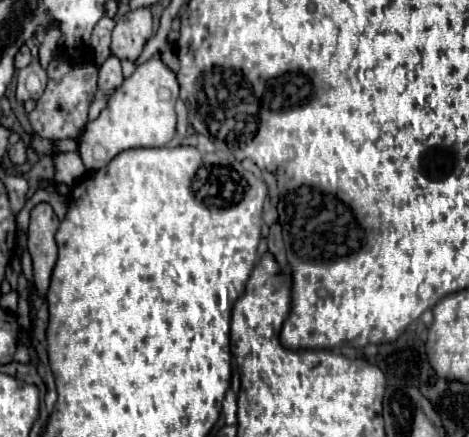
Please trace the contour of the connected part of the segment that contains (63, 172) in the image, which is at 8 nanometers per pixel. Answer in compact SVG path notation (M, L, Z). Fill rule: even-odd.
M54 151L52 161L54 161L54 181L56 183L64 183L72 187L76 181L80 181L86 175L86 167L78 153Z

